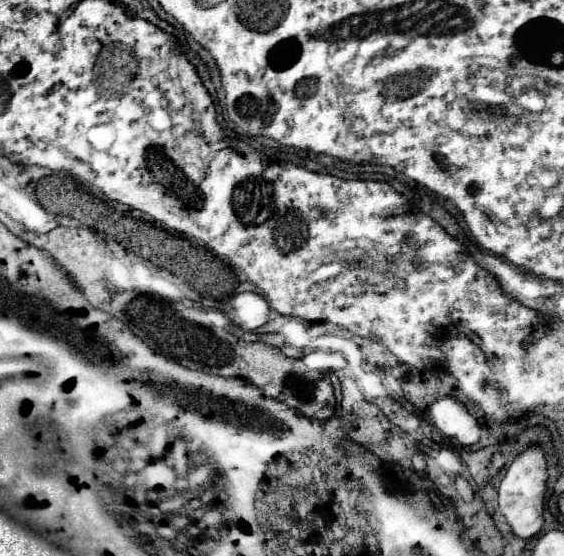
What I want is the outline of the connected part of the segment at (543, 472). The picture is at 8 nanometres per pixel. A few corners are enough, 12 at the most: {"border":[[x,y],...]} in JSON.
{"border":[[529,446],[499,486],[511,530],[531,540],[543,526],[547,462]]}

